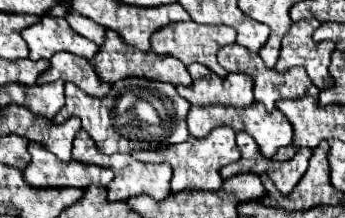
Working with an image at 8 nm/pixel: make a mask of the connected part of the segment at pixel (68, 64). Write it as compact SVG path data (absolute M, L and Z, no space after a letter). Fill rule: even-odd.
M56 53L50 59L50 67L38 77L36 83L44 85L56 79L72 81L74 85L78 85L82 91L86 91L92 97L104 97L110 91L110 85L98 77L90 61L78 55L70 55L70 53Z

